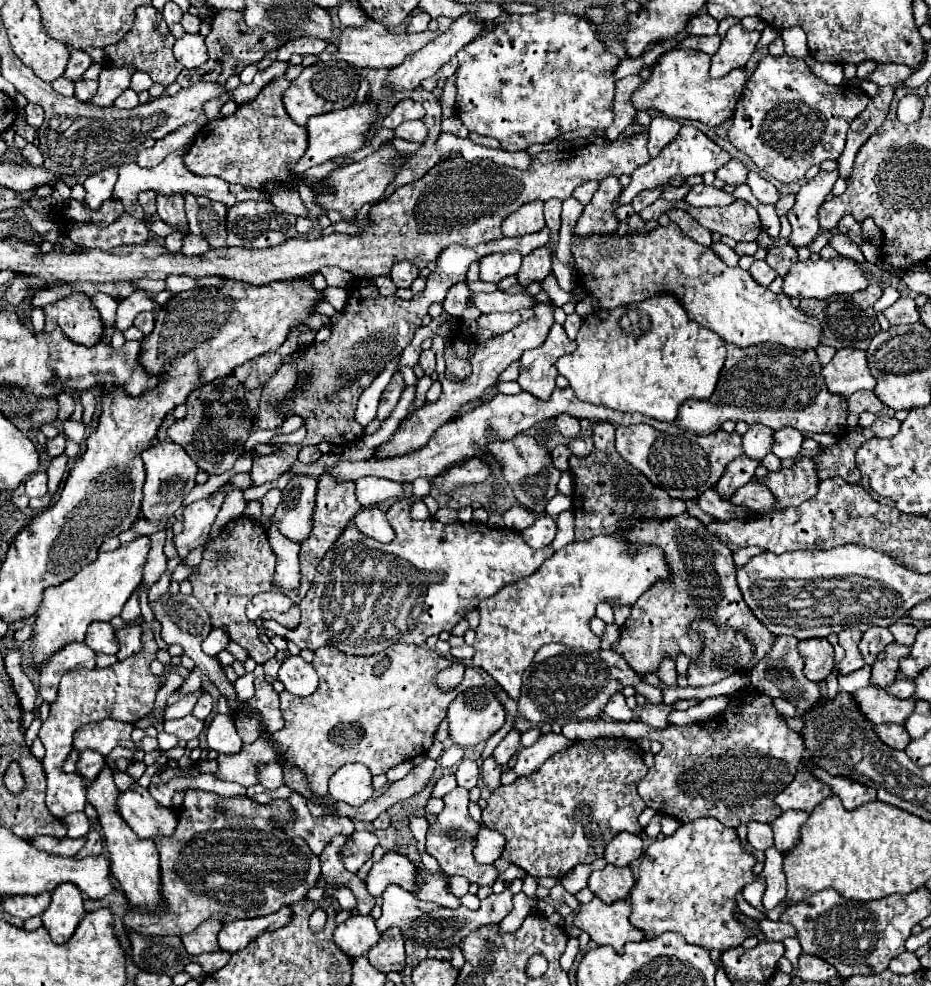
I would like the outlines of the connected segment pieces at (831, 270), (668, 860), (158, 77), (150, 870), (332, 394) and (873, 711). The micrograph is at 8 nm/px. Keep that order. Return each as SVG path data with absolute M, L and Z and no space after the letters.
M807 260L807 262L795 262L789 274L783 278L783 292L791 298L829 298L831 294L853 294L857 290L863 290L869 286L867 274L859 268L853 260Z
M699 818L695 822L679 826L679 830L663 840L655 840L645 854L641 856L639 880L631 890L631 906L633 912L629 916L631 924L641 928L647 938L659 936L667 930L683 934L689 944L701 946L705 950L727 950L731 946L739 946L747 936L757 934L755 930L745 928L737 922L735 910L735 894L749 882L753 882L753 854L747 854L741 848L741 840L733 828L723 826L715 818Z
M139 6L133 28L125 34L123 42L111 44L105 48L105 56L107 56L107 66L115 66L115 68L123 68L123 66L133 66L135 70L147 72L151 76L153 82L169 86L175 82L177 74L183 70L183 66L179 66L179 62L175 60L171 48L173 48L175 38L169 32L167 22L163 20L161 12L157 8L149 6Z
M103 768L99 778L87 786L87 800L97 808L103 836L105 836L105 846L111 854L109 856L111 858L111 872L117 878L119 886L123 888L125 896L129 900L129 906L135 912L161 918L167 914L167 904L165 904L165 898L161 894L161 866L159 866L157 848L155 848L151 838L147 838L147 840L139 838L127 826L127 822L123 822L123 818L119 818L119 812L115 810L115 794L119 794L119 790L113 782L111 768Z
M545 226L541 232L535 232L535 234L525 234L519 238L501 238L495 242L479 244L475 248L451 244L451 246L447 246L447 250L443 250L443 254L439 254L437 268L427 276L425 290L419 292L417 296L413 296L411 300L401 300L395 294L381 296L373 282L363 282L363 284L357 284L355 288L351 288L347 306L345 306L339 322L329 326L333 330L331 338L323 344L311 344L307 348L301 348L295 354L285 358L287 362L293 360L297 364L297 374L299 374L297 384L301 384L303 372L307 372L307 370L313 372L313 378L305 384L303 394L299 394L295 400L287 400L283 404L283 410L287 416L299 414L301 418L305 418L305 426L307 426L305 440L301 444L293 444L293 446L279 444L277 454L257 458L257 462L251 468L251 482L253 482L251 486L261 486L265 482L277 480L283 472L287 472L291 468L291 464L297 460L297 454L303 446L311 446L311 444L317 446L323 440L333 446L345 446L363 434L363 428L353 418L355 416L355 402L357 402L359 394L373 382L373 378L387 366L387 362L395 354L405 350L405 346L413 340L413 334L421 326L423 316L427 316L429 306L435 302L443 302L445 292L453 284L465 280L465 274L467 274L469 264L473 260L479 260L487 254L511 252L511 250L517 250L521 256L527 256L531 250L547 246L549 240L551 240L551 232Z
M867 686L855 692L855 700L863 708L863 714L871 718L875 724L885 724L885 722L897 722L903 724L909 714L915 710L915 700L907 698L891 698L883 688Z

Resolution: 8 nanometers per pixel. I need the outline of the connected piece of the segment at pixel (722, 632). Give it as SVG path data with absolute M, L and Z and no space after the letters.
M695 622L693 626L695 630L703 630L707 646L703 650L703 658L689 664L689 686L717 684L751 662L753 648L743 634L735 634L727 628L715 628L711 622Z

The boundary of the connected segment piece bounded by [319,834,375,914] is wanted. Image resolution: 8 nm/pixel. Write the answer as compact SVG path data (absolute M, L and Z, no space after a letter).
M337 834L333 836L333 840L325 846L323 854L319 856L321 858L321 870L323 870L323 878L327 882L329 888L333 886L347 886L355 898L357 898L357 910L359 914L369 914L371 908L375 906L375 898L371 898L365 882L357 876L357 874L351 874L345 866L343 866L343 848L347 844L347 838L345 834Z

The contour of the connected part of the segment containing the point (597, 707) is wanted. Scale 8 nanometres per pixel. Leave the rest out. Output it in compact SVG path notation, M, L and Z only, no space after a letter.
M547 644L539 648L531 666L523 672L523 686L517 706L521 718L535 726L563 726L571 720L597 720L613 694L621 692L627 684L635 686L639 682L641 676L613 650L587 652L563 644Z

